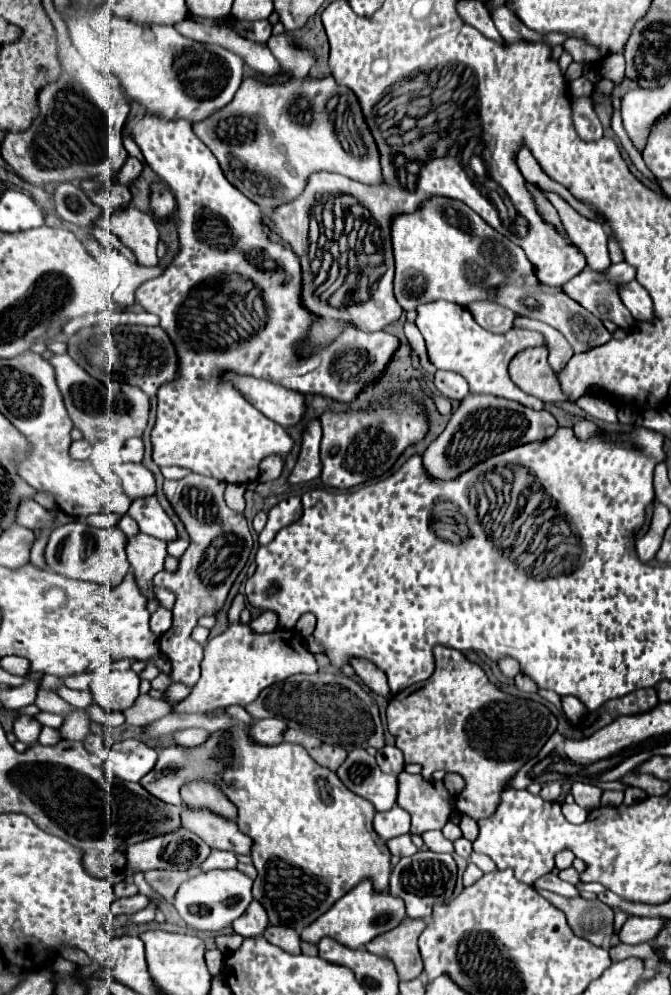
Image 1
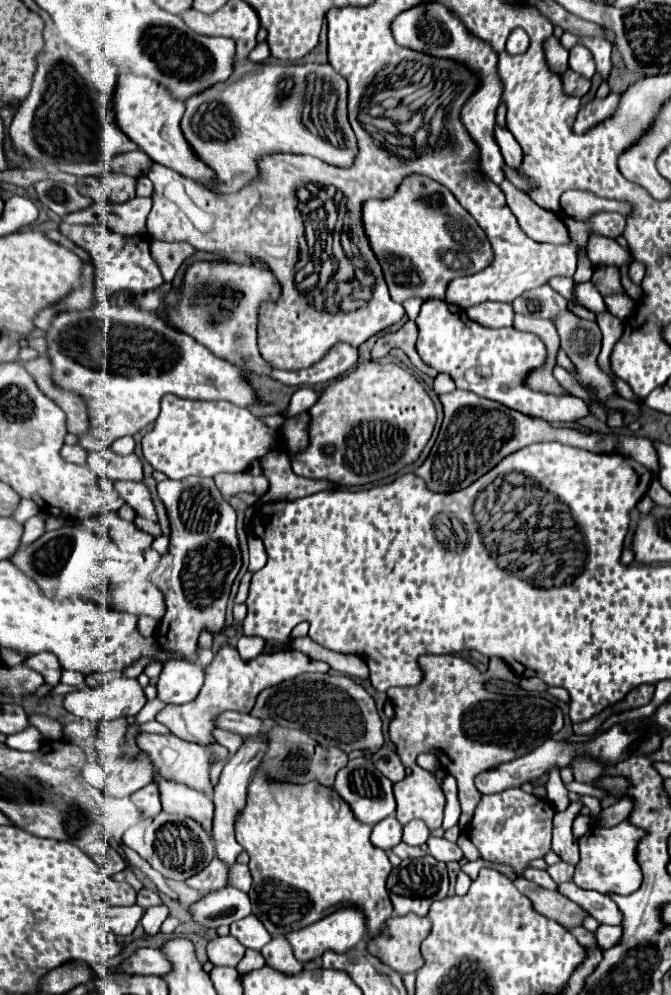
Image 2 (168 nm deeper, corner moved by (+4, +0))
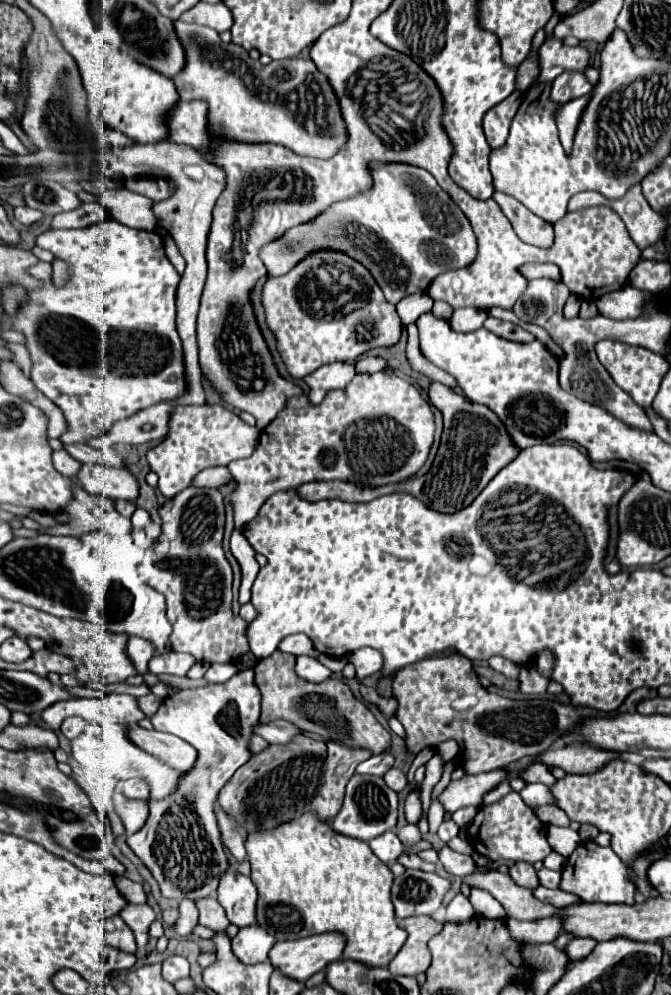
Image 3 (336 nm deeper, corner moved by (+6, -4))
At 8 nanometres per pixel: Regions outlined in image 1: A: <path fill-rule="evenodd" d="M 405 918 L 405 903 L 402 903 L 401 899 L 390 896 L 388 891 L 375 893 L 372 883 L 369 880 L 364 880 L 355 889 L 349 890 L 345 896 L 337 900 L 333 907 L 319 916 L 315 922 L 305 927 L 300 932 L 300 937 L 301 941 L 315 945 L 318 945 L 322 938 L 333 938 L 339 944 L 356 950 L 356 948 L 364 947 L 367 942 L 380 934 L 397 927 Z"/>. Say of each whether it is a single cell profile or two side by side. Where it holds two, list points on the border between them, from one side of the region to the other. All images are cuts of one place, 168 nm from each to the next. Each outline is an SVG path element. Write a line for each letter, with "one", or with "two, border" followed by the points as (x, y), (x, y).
A: one

